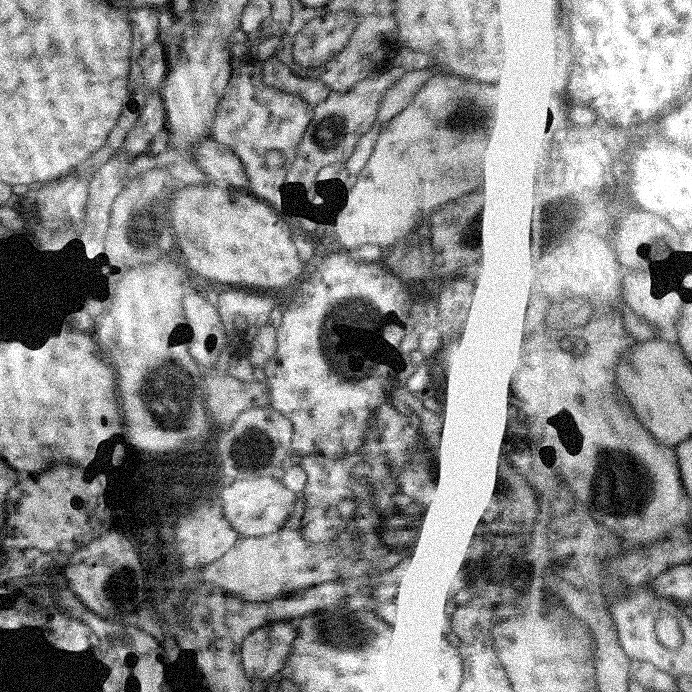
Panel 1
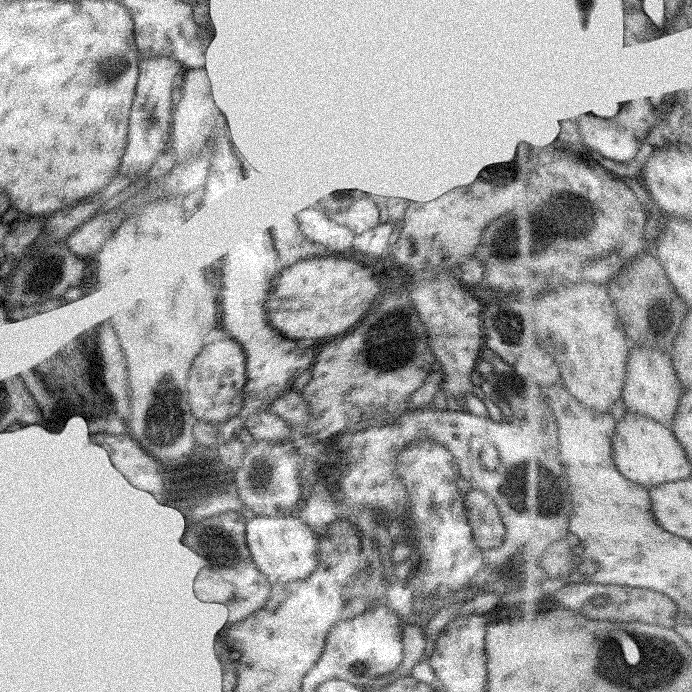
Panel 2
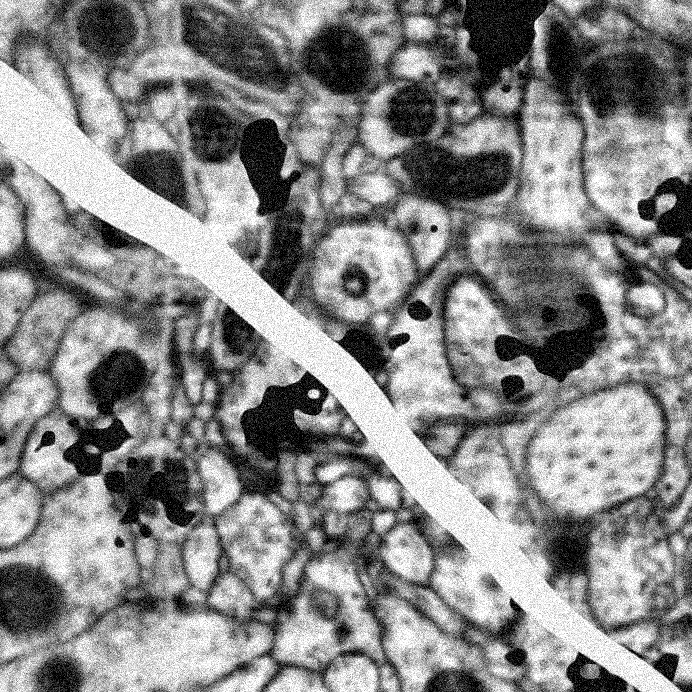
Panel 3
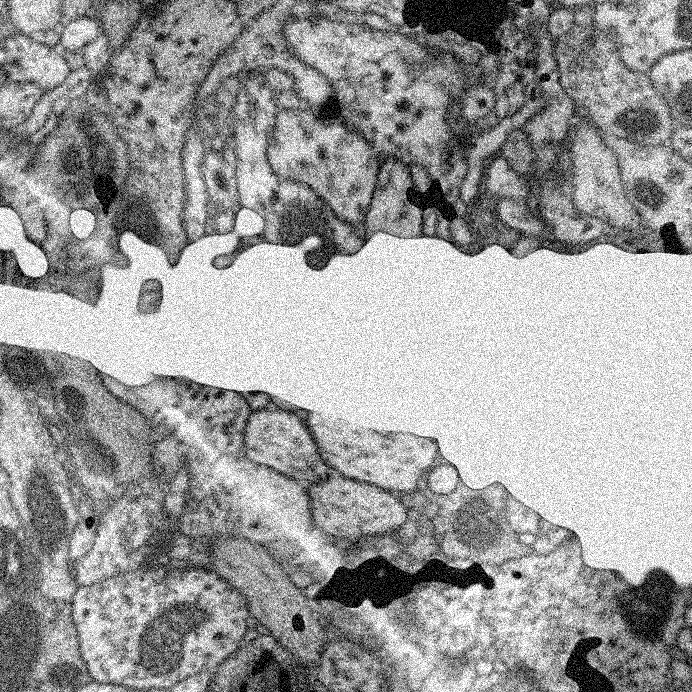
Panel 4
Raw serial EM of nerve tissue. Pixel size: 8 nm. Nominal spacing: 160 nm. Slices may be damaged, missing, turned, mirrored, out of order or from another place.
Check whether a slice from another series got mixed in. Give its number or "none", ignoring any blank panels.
4

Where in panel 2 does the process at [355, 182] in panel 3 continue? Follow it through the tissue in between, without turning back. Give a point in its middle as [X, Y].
[315, 228]

